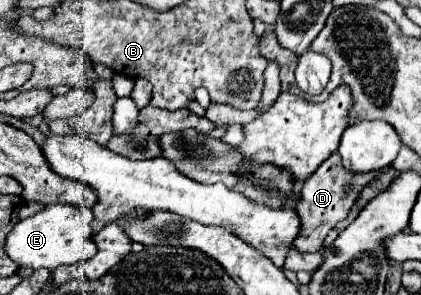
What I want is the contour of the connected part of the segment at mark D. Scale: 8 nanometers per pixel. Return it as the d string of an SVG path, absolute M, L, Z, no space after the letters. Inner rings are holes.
M333 152L311 174L311 178L305 180L305 184L301 188L301 200L297 204L297 214L301 214L301 222L305 222L305 234L301 234L301 238L297 238L297 242L295 242L297 250L299 252L319 252L323 248L323 240L329 234L329 230L349 214L359 192L375 176L377 176L377 172L373 172L373 174L349 174L341 166L341 156L337 152Z

